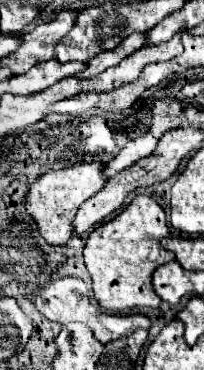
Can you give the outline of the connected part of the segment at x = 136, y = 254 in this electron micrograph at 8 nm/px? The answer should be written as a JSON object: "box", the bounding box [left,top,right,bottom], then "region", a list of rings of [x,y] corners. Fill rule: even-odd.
{"box":[85,196,175,312],"region":[[[135,196],[133,202],[111,222],[97,226],[85,242],[85,266],[93,278],[93,294],[103,310],[129,312],[131,308],[157,308],[159,296],[151,284],[151,272],[175,260],[175,256],[165,250],[159,240],[169,236],[167,218],[163,208],[149,196]]]}

